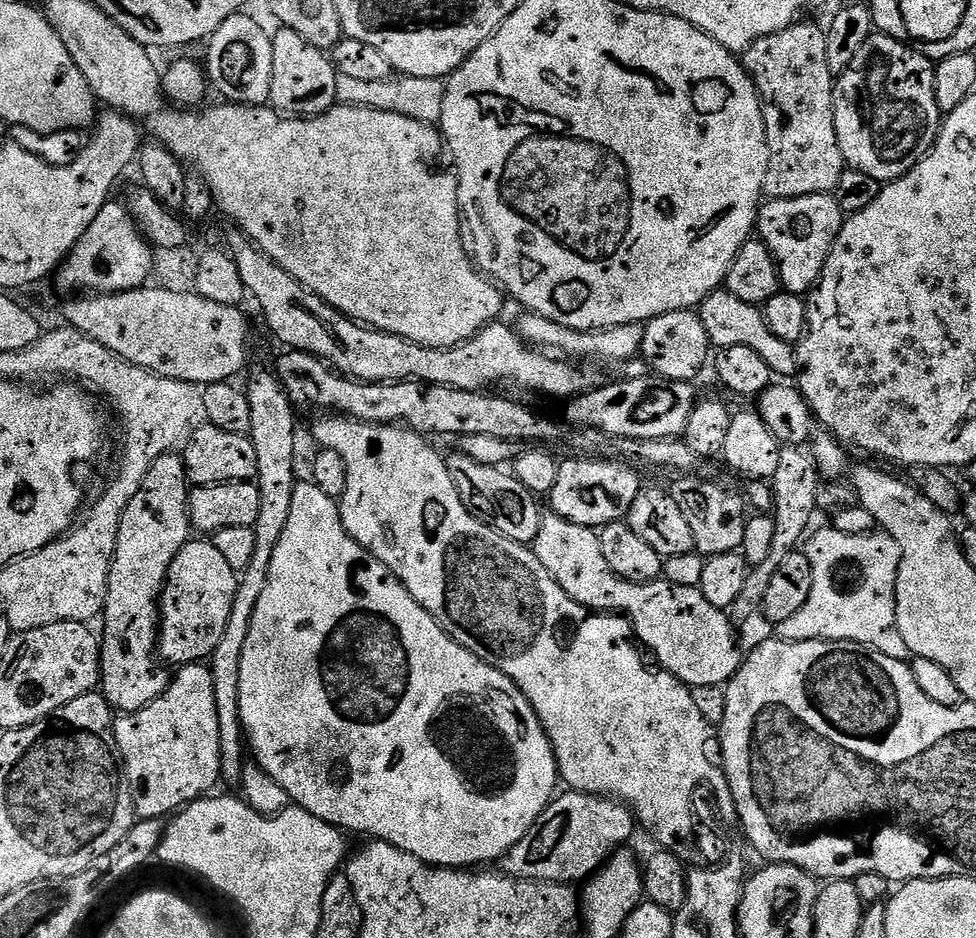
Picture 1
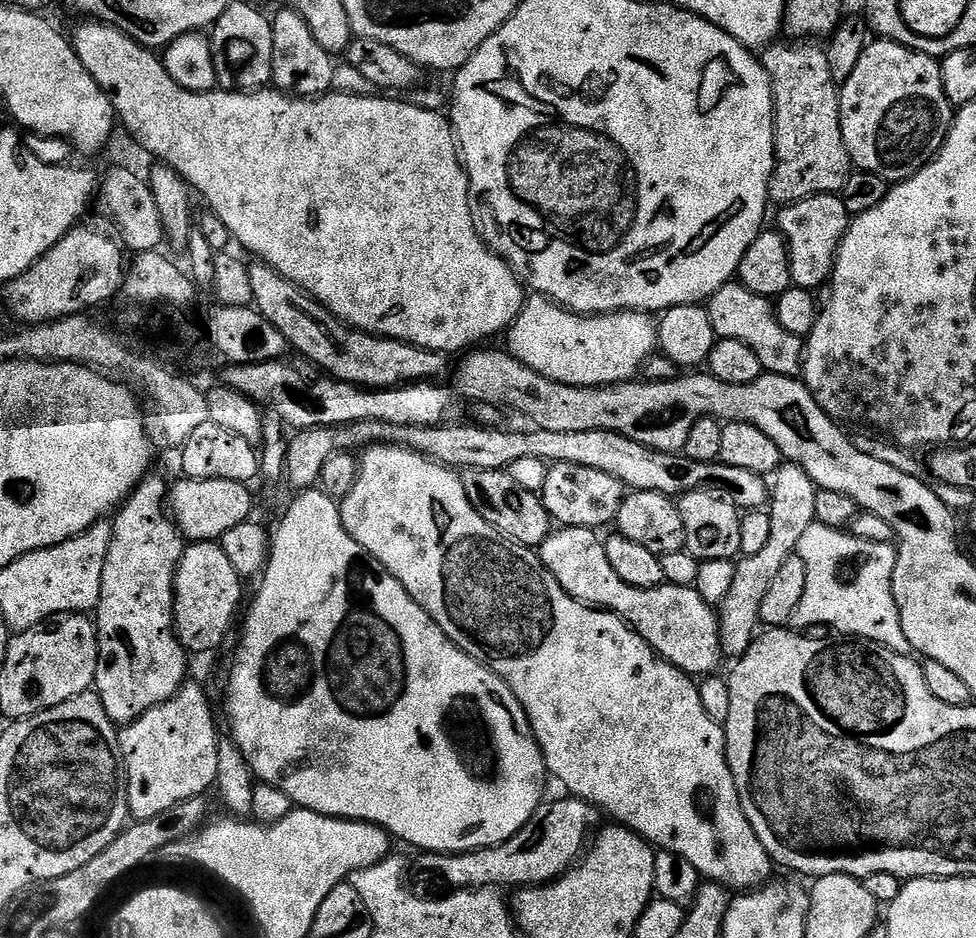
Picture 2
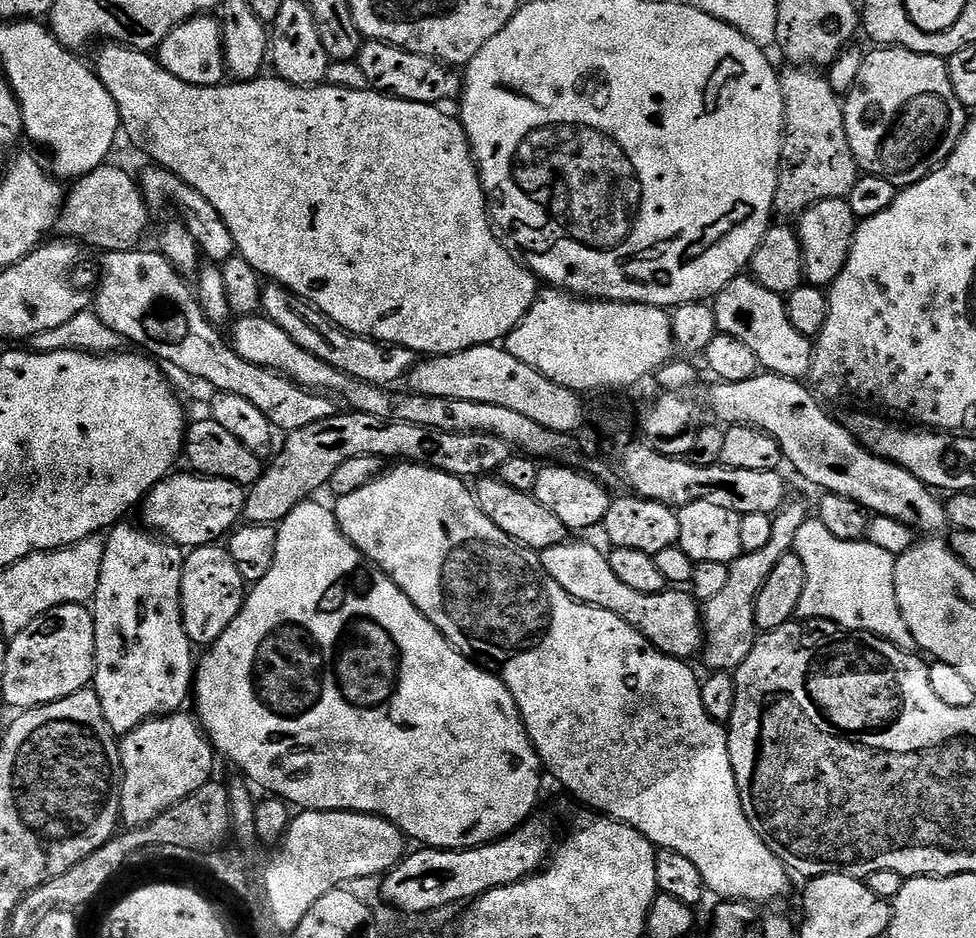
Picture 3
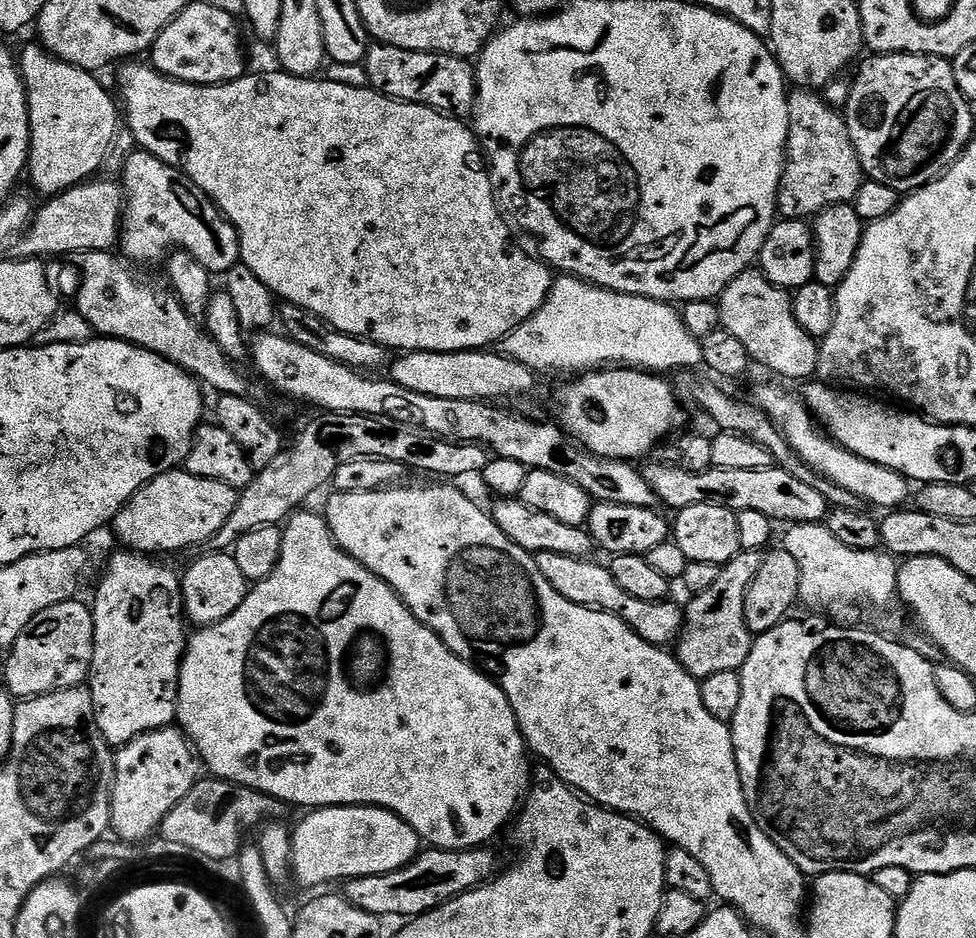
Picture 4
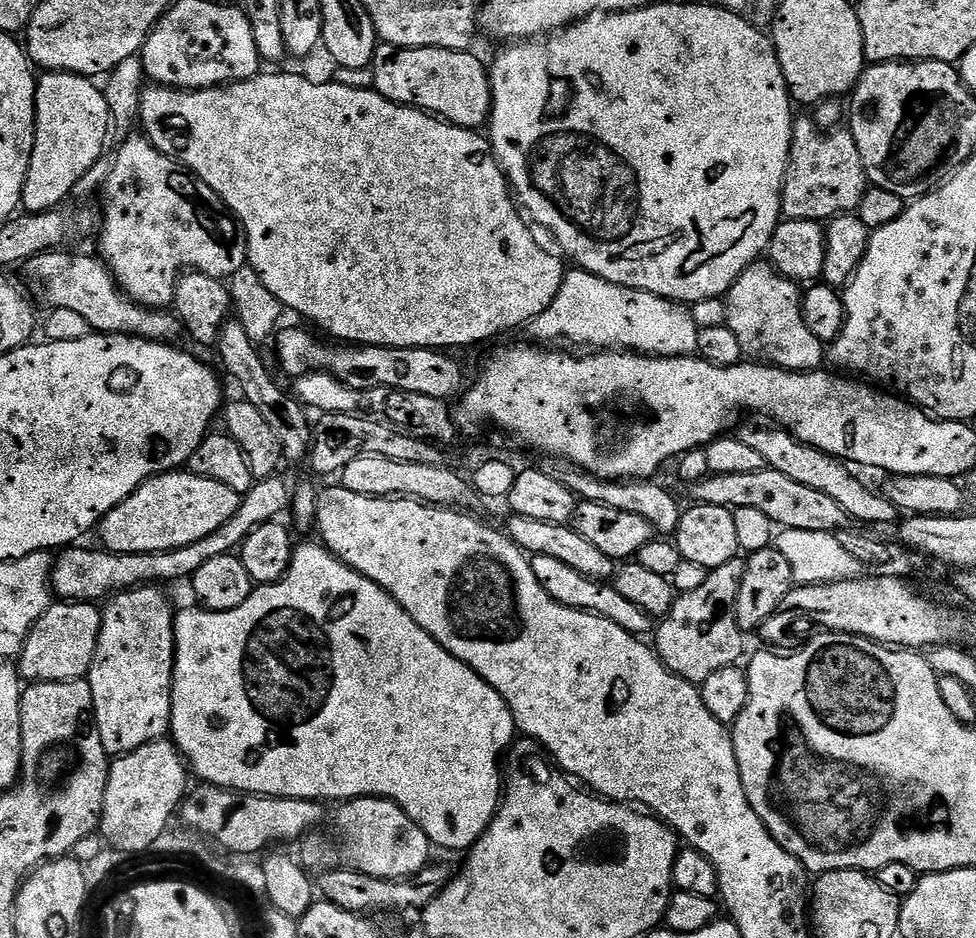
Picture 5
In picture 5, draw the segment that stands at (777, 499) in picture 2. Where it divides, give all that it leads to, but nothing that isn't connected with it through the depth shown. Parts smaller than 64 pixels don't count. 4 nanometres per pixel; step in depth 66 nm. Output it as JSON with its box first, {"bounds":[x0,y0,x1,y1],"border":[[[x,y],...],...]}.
{"bounds":[654,558,746,686],"border":[[[737,558],[711,569],[698,590],[677,595],[672,609],[659,621],[654,632],[654,651],[661,662],[683,680],[703,686],[710,674],[718,674],[718,670],[741,663],[746,633],[738,626],[736,603],[745,567],[745,561]]]}

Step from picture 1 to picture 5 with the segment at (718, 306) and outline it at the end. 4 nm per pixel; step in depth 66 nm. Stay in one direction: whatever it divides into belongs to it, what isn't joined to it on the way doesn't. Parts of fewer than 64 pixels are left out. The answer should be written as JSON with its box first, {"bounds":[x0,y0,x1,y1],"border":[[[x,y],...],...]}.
{"bounds":[726,262,826,372],"border":[[[757,262],[745,270],[726,293],[728,306],[728,328],[734,330],[742,345],[745,357],[752,362],[767,362],[774,368],[785,368],[787,372],[814,372],[825,363],[826,346],[806,324],[801,285],[780,275],[771,263]]]}

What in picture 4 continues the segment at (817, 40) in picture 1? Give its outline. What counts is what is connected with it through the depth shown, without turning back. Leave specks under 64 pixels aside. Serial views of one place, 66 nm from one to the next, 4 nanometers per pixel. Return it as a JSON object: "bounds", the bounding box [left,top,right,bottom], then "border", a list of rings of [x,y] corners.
{"bounds":[779,90,865,220],"border":[[[812,90],[793,91],[788,97],[788,151],[784,153],[784,173],[780,179],[779,215],[786,220],[804,220],[815,217],[830,206],[852,204],[865,179],[858,150],[854,150],[850,138],[847,119],[829,106],[823,95]]]}

